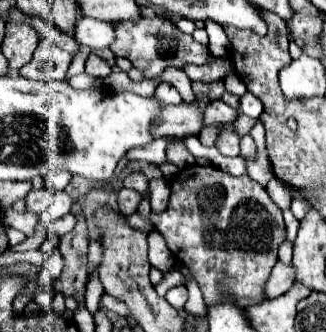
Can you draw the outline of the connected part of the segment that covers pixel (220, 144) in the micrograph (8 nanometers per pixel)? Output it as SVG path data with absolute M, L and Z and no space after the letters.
M221 133L215 147L227 155L227 157L237 157L239 151L239 135L237 133Z

